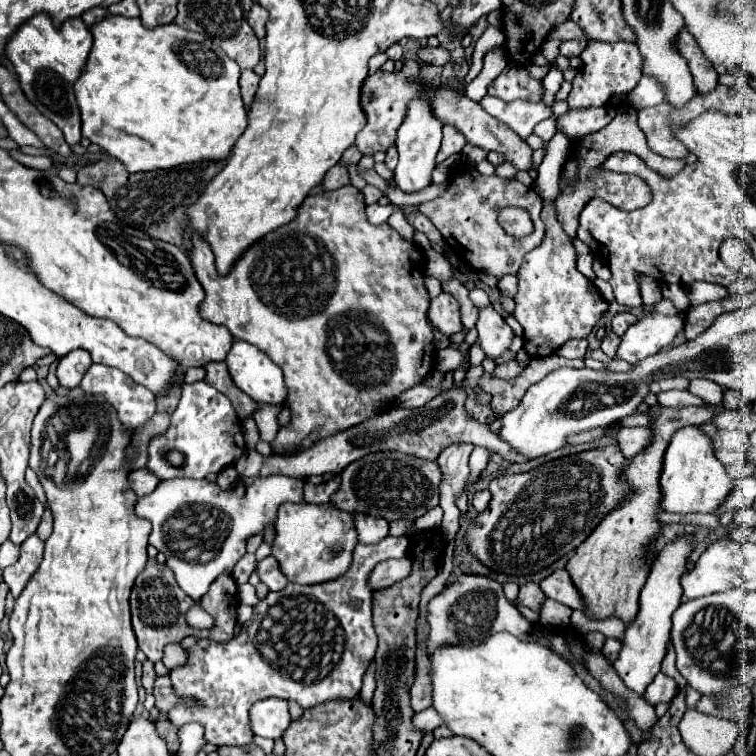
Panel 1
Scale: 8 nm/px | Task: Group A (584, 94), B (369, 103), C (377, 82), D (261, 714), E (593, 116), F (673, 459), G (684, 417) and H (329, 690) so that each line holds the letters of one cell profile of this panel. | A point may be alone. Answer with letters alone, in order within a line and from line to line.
A
B C
D
E
F
G
H

